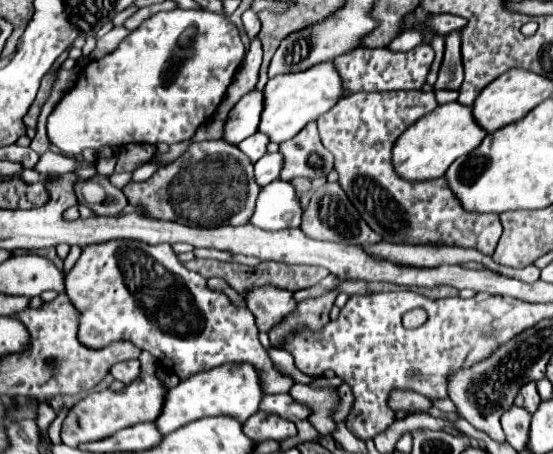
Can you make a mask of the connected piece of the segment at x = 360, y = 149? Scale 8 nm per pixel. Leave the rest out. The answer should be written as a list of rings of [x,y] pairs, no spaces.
[[[357,92],[341,98],[329,114],[323,114],[317,120],[319,138],[335,156],[339,186],[359,210],[361,218],[371,226],[371,230],[381,234],[383,240],[409,244],[455,244],[475,248],[491,256],[503,230],[499,214],[467,212],[443,176],[411,182],[397,176],[393,170],[391,148],[395,146],[395,140],[413,122],[435,108],[437,100],[433,92]]]

